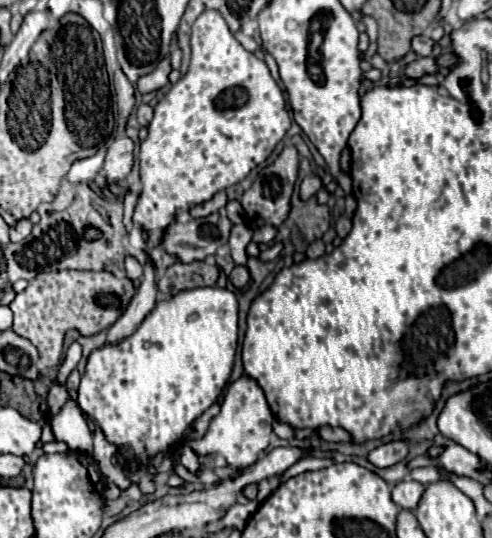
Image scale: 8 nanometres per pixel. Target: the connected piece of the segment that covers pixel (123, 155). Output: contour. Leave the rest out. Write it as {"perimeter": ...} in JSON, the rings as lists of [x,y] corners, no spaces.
{"perimeter":[[[128,136],[118,138],[106,154],[106,162],[104,162],[104,170],[108,180],[124,180],[134,164],[134,142]]]}

